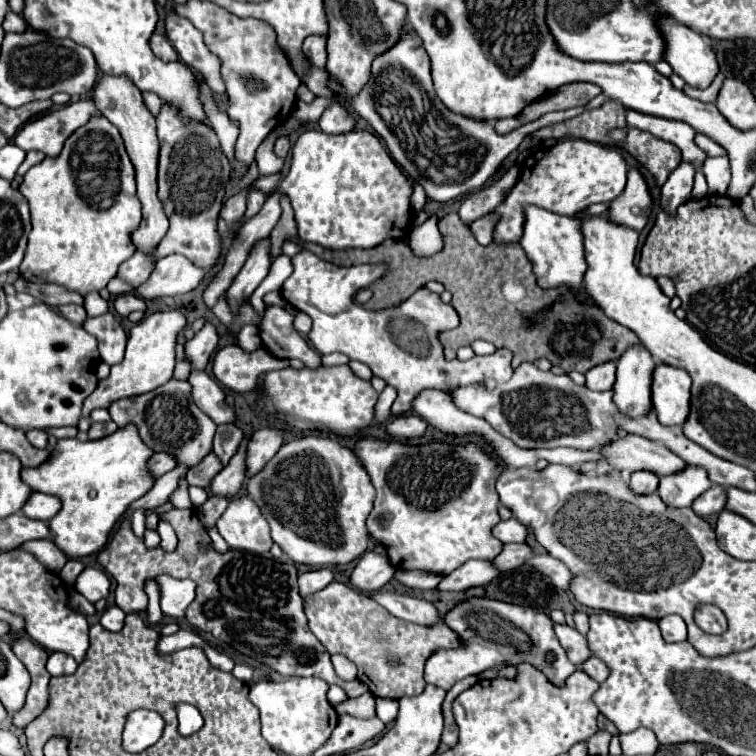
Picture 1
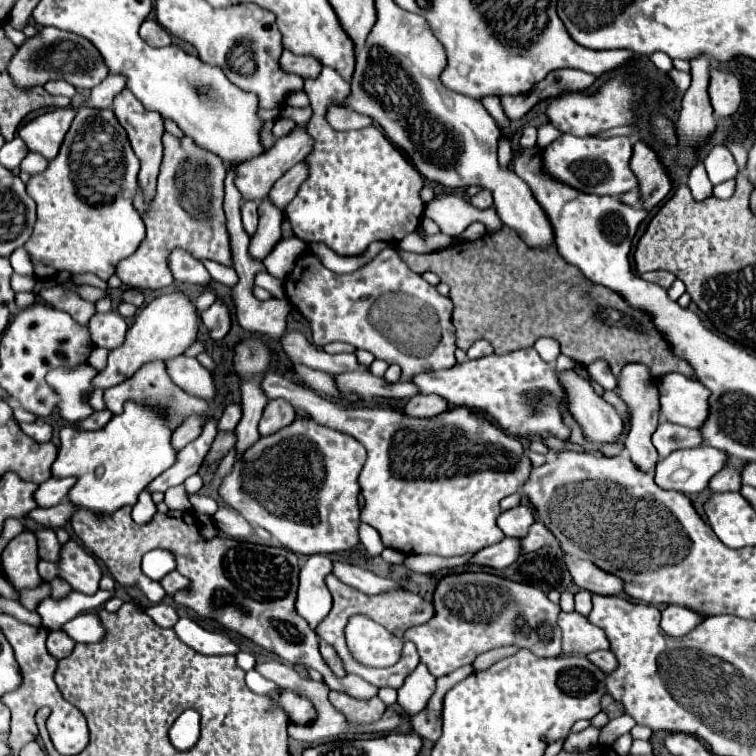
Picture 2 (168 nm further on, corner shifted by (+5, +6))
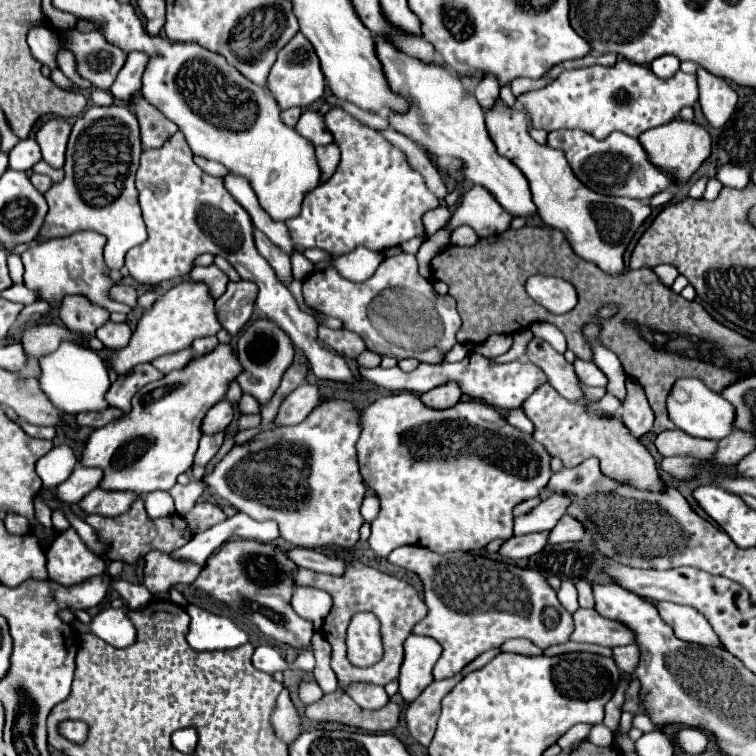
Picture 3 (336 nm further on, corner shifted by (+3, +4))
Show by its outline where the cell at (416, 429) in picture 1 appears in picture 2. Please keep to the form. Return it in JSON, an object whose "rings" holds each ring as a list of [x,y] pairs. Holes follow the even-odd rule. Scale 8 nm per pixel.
{"rings":[[[417,394],[403,406],[403,414],[415,416],[415,418],[431,418],[445,410],[447,410],[447,402],[435,394],[429,394],[429,396]]]}

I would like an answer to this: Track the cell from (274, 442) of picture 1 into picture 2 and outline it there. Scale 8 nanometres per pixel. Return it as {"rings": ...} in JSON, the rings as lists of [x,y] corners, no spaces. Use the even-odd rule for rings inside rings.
{"rings":[[[269,400],[265,410],[263,410],[263,416],[261,416],[261,422],[259,422],[259,436],[269,436],[269,434],[275,434],[277,430],[289,426],[295,418],[295,410],[289,402],[285,400]]]}

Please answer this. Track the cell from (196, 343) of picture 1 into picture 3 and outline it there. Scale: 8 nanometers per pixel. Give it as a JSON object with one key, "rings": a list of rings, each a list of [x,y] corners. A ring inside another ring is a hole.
{"rings":[[[249,280],[229,282],[227,292],[221,298],[217,298],[215,302],[217,318],[231,336],[235,336],[249,322],[255,298],[257,298],[257,288]]]}

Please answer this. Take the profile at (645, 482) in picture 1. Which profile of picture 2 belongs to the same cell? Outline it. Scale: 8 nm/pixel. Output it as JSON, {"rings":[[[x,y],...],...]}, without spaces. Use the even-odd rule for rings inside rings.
{"rings":[[[637,362],[625,364],[619,378],[617,378],[617,390],[615,392],[627,404],[629,414],[631,414],[631,426],[629,426],[629,434],[625,438],[625,448],[631,456],[631,462],[639,470],[653,470],[655,464],[659,462],[659,454],[651,442],[651,434],[659,422],[659,392],[657,392],[653,376],[649,374],[649,368],[645,364],[637,364]]]}

